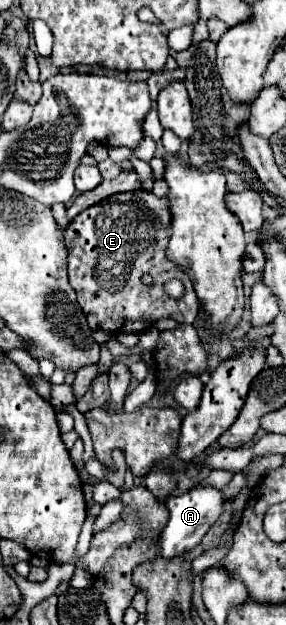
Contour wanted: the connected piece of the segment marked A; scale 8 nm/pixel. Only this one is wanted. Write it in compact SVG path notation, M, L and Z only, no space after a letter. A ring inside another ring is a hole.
M196 487L180 497L170 497L166 503L166 507L170 511L170 519L164 527L164 531L160 533L160 555L164 559L174 559L174 557L180 557L182 553L186 553L188 549L196 547L202 541L202 537L206 535L206 531L220 517L220 513L224 509L222 503L224 503L222 493L216 491L214 487Z

